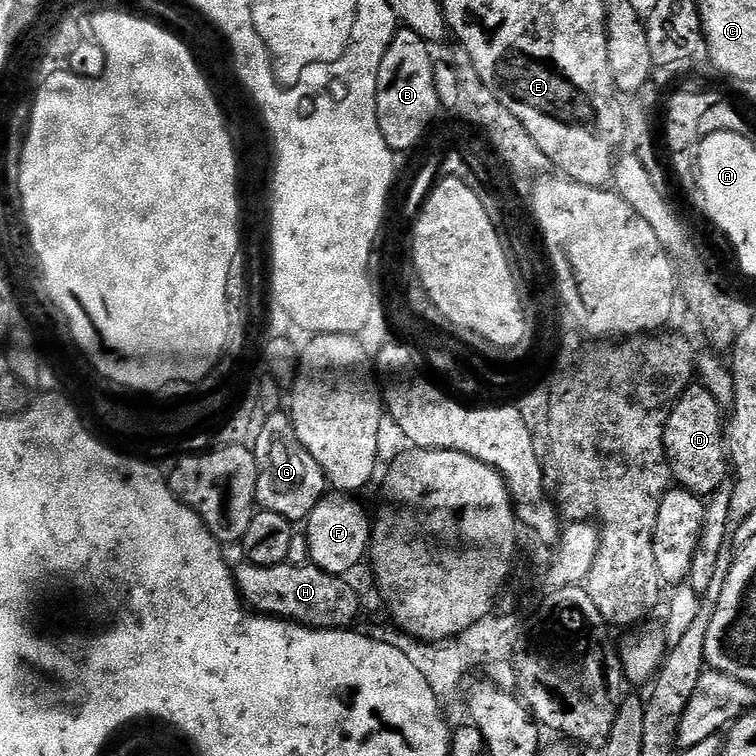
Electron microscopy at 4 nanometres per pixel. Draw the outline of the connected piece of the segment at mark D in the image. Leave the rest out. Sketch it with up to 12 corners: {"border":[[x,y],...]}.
{"border":[[700,382],[664,431],[679,487],[708,498],[730,476],[722,407]]}

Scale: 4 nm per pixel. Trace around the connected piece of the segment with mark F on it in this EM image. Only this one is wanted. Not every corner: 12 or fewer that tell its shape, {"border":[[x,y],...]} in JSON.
{"border":[[348,494],[306,521],[308,559],[332,576],[365,563],[373,521]]}

